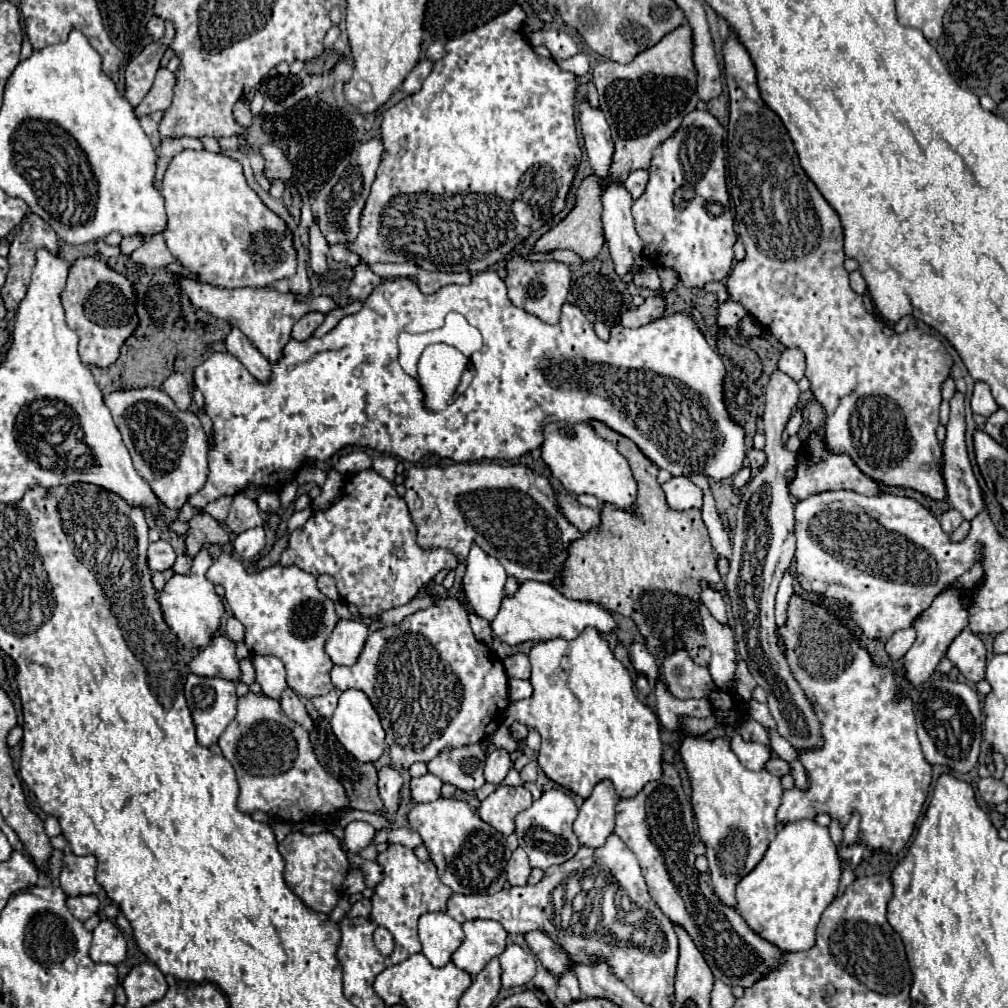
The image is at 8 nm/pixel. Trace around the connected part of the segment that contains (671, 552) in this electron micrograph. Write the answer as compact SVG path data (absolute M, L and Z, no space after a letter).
M600 422L590 424L604 440L616 444L618 452L630 462L638 482L636 514L626 514L604 504L598 530L584 534L570 546L558 590L566 598L594 602L608 612L632 618L648 646L662 650L660 658L666 658L672 650L682 646L698 666L708 666L710 650L698 616L702 604L700 582L706 580L710 588L720 594L726 594L726 586L716 570L716 558L702 512L698 508L672 510L656 480L658 466L648 460L632 440Z

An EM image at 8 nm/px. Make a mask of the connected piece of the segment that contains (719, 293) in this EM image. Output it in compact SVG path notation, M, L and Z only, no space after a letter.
M712 282L704 288L706 292L714 292L714 296L718 298L718 302L728 302L728 288L724 286L724 282Z

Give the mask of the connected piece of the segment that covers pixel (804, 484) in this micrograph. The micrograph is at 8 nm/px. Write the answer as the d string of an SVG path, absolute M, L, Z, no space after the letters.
M812 434L808 440L808 446L802 446L798 452L798 474L796 478L788 484L790 492L796 498L808 498L812 494L820 494L820 492L828 492L828 490L854 490L866 496L874 496L880 494L880 488L876 482L872 482L870 478L866 478L850 460L850 456L846 454L832 454L822 440Z

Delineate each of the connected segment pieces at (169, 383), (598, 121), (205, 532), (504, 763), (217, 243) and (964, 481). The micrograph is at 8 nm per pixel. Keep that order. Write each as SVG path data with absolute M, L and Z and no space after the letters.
M172 374L164 384L162 384L162 390L176 402L176 406L180 410L190 410L192 408L192 384L180 374Z
M584 98L578 106L578 120L580 120L580 130L584 136L586 152L594 174L608 178L614 144L612 144L610 128L604 114Z
M208 514L194 516L188 524L190 524L190 530L188 530L188 536L186 536L188 556L194 556L204 542L212 542L212 544L222 546L228 540L226 530Z
M502 748L490 750L490 754L486 758L486 766L484 766L484 778L486 778L486 782L498 786L498 784L502 784L502 780L506 778L510 768L512 768L512 762L510 762L510 754L506 750L502 750Z
M182 150L170 160L160 192L168 214L168 224L162 230L166 246L186 270L200 274L200 280L222 288L264 288L274 280L290 278L296 272L296 252L290 230L246 184L242 166L236 160L208 150Z
M956 392L954 398L950 400L950 420L946 424L942 472L944 472L944 480L946 480L946 490L948 490L948 506L958 510L964 516L964 520L970 522L972 518L976 518L976 514L986 510L982 490L976 482L976 476L974 476L970 460L968 460L968 452L966 452L966 442L964 442L964 396L960 392Z

